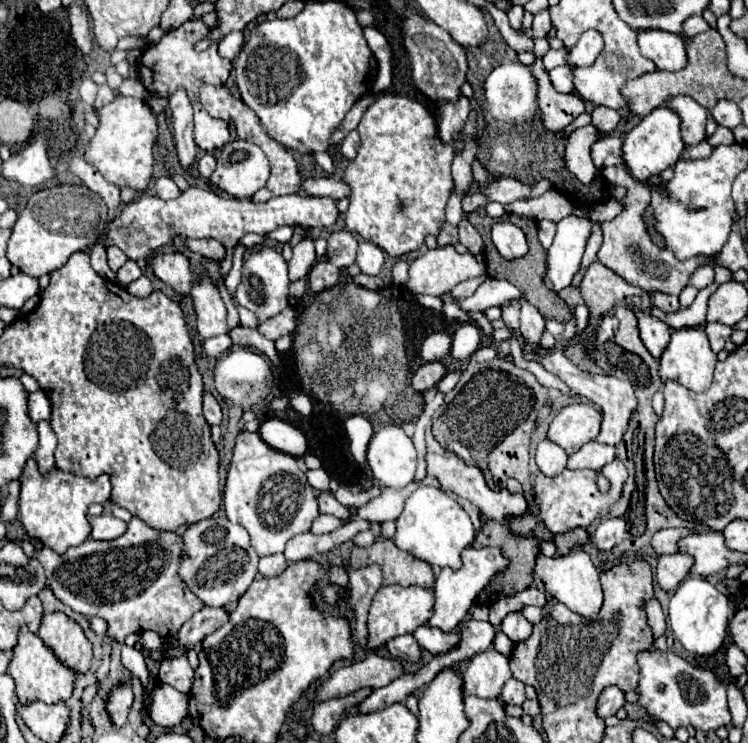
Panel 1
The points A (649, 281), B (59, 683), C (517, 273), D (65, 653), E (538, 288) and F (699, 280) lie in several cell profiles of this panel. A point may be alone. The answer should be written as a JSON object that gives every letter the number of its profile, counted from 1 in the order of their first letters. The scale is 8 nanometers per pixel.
{"A":1,"B":2,"C":3,"D":4,"E":3,"F":5}

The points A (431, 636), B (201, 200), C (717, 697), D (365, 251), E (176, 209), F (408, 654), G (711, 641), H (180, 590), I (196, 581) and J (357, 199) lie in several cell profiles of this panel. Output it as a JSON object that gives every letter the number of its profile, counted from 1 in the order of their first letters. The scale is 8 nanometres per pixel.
{"A":1,"B":2,"C":3,"D":4,"E":2,"F":5,"G":6,"H":7,"I":8,"J":9}

